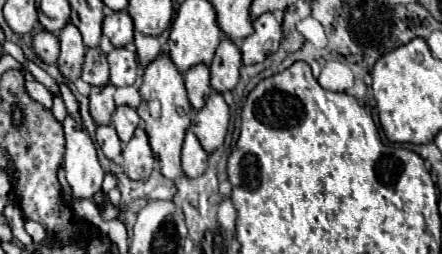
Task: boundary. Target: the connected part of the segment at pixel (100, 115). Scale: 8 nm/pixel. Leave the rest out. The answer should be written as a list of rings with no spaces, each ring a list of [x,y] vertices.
[[[105,84],[105,86],[93,86],[91,94],[89,94],[89,106],[91,106],[91,116],[97,124],[109,124],[111,116],[115,112],[115,86],[113,84]]]

